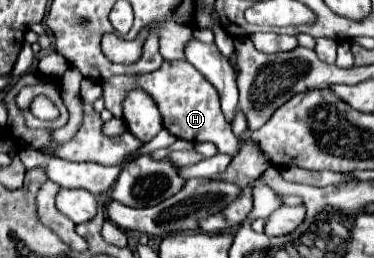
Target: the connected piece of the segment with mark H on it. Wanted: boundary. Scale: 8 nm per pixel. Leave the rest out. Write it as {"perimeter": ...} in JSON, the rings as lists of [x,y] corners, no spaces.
{"perimeter":[[[164,62],[164,66],[152,74],[142,74],[142,76],[116,76],[110,78],[108,82],[102,84],[104,88],[104,102],[106,102],[106,110],[114,116],[114,118],[122,118],[122,110],[120,110],[120,102],[124,98],[124,94],[128,90],[132,90],[132,86],[140,86],[144,88],[148,94],[152,94],[152,98],[156,98],[160,114],[164,118],[164,128],[174,134],[176,138],[188,140],[188,142],[212,142],[218,146],[218,150],[222,154],[236,154],[240,150],[240,142],[234,136],[232,128],[228,122],[224,122],[224,114],[220,110],[220,98],[216,88],[188,62]]]}

